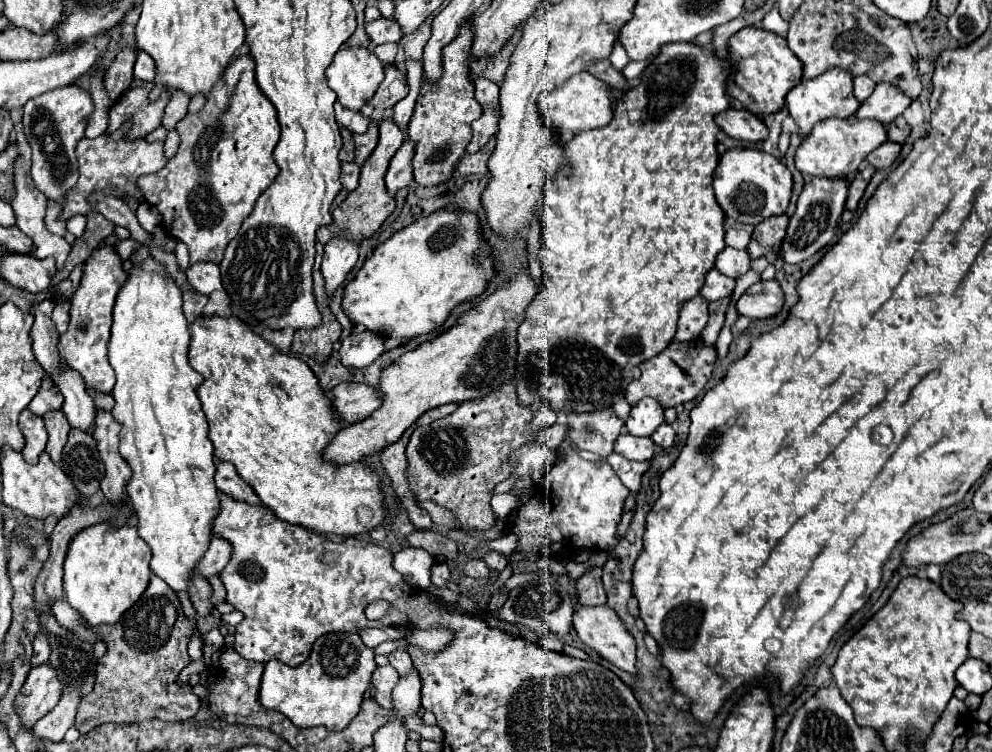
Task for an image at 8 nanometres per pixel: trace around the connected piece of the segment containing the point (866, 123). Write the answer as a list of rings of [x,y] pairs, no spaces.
[[[855,116],[845,120],[829,118],[819,122],[801,142],[795,154],[795,166],[805,176],[827,176],[827,178],[849,176],[851,172],[857,172],[867,154],[877,146],[881,146],[885,140],[887,130],[877,120],[859,120]]]

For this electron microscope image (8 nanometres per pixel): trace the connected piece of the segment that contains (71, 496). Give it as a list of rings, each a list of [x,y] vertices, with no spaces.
[[[3,448],[1,452],[1,484],[3,484],[3,502],[25,516],[33,516],[37,520],[45,520],[47,516],[65,516],[67,510],[79,500],[79,492],[73,490],[71,480],[63,474],[59,466],[51,462],[47,452],[39,456],[39,462],[35,466],[29,466],[23,462],[23,456],[15,452],[13,448]]]

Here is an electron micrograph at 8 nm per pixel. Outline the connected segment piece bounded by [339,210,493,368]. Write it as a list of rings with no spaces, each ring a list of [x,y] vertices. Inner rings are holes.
[[[439,210],[395,232],[373,250],[343,290],[343,312],[353,324],[363,324],[367,330],[349,334],[341,342],[341,364],[349,368],[369,366],[385,352],[383,336],[415,338],[429,334],[447,320],[457,302],[479,296],[491,276],[493,262],[489,248],[479,238],[475,214]]]

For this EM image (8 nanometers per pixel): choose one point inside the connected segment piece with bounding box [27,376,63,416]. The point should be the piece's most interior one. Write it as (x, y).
(48, 399)

